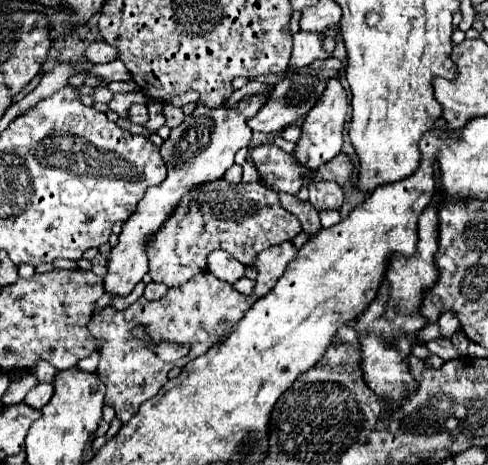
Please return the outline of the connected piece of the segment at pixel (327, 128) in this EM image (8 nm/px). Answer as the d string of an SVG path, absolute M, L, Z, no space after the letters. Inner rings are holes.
M328 77L326 79L326 89L320 95L320 101L310 109L302 123L302 137L298 141L298 147L294 151L296 161L304 165L306 169L318 169L322 163L330 161L336 157L342 149L342 135L344 135L344 125L346 125L346 115L348 115L348 95L344 85L340 83L338 77Z

